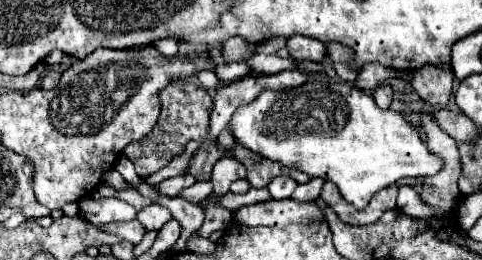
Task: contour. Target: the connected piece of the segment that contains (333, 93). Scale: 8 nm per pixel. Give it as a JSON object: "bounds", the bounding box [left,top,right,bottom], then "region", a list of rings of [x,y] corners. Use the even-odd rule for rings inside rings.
{"bounds":[227,81,443,209],"region":[[[307,81],[287,91],[263,91],[253,103],[239,107],[227,125],[239,145],[259,153],[285,167],[295,167],[311,177],[333,181],[343,199],[355,209],[367,207],[371,197],[389,185],[397,185],[405,177],[433,177],[443,169],[443,159],[431,153],[427,141],[421,137],[419,127],[407,121],[405,113],[379,109],[371,95],[347,83],[321,83]]]}

